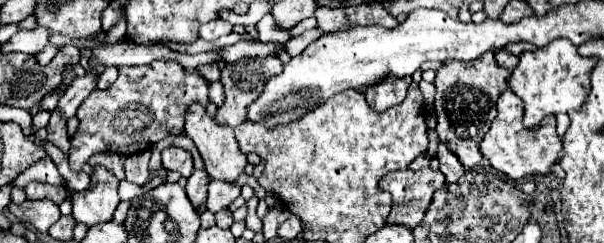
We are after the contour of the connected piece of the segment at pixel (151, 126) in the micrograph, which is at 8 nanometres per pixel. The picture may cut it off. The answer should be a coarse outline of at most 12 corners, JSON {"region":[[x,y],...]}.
{"region":[[176,61],[118,67],[92,91],[68,155],[136,155],[184,131],[208,81]]}

